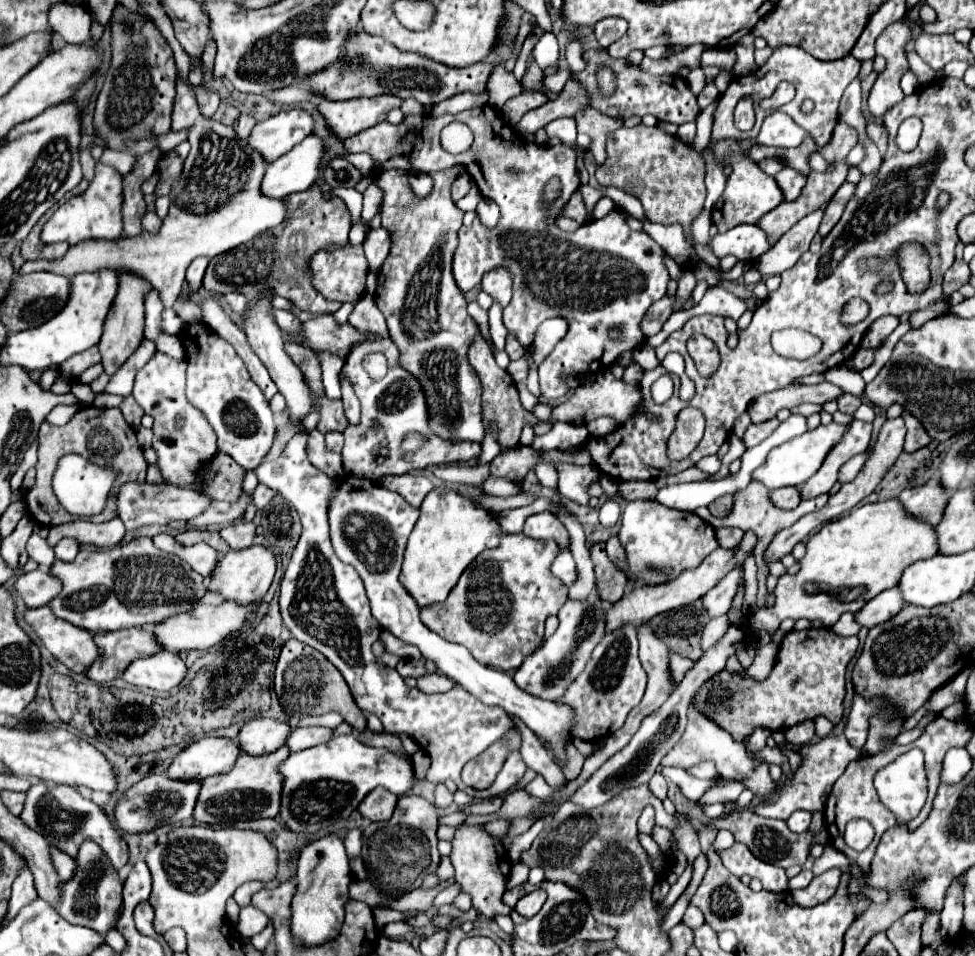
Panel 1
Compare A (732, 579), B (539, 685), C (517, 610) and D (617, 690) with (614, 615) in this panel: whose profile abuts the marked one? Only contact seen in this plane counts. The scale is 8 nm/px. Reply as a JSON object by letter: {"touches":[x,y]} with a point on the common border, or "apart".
{"A":{"touches":[719,579]},"B":{"touches":[605,620]},"C":"apart","D":{"touches":[622,627]}}

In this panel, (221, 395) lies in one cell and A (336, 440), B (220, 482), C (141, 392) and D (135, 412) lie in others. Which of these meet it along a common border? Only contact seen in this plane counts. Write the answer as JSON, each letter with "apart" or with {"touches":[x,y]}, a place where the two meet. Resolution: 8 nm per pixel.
{"A":"apart","B":{"touches":[233,460]},"C":{"touches":[198,408]},"D":"apart"}

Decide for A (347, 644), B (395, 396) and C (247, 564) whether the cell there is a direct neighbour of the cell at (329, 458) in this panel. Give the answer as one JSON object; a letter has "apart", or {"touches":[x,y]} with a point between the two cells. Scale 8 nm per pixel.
{"A":{"touches":[315,465]},"B":{"touches":[342,465]},"C":"apart"}

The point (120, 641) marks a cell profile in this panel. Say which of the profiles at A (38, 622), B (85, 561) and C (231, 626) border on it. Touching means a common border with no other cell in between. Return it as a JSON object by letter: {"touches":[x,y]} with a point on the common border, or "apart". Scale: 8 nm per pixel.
{"A":{"touches":[98,653]},"B":{"touches":[119,629]},"C":{"touches":[154,637]}}

